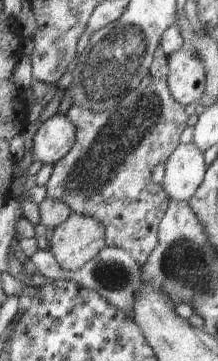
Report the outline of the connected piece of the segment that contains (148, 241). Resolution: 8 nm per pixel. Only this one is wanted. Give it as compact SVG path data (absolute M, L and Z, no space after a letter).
M159 46L154 55L153 63L149 68L148 74L143 78L141 84L136 90L130 91L128 96L125 96L113 111L106 111L100 114L91 113L90 111L84 110L79 106L73 105L69 108L69 111L65 115L66 118L71 122L71 125L76 130L76 140L71 148L71 151L57 164L54 165L53 175L46 184L46 199L61 200L71 211L82 216L90 217L91 219L97 220L104 227L106 247L110 248L121 248L124 252L128 253L130 258L135 260L135 263L142 268L149 259L149 256L153 253L153 250L158 244L158 225L161 223L163 216L166 214L169 199L165 190L161 185L155 184L151 178L155 166L163 164L168 160L168 157L180 146L180 136L185 128L188 126L187 121L189 120L185 108L177 103L171 95L167 85L168 76L168 58L164 54L162 47Z

